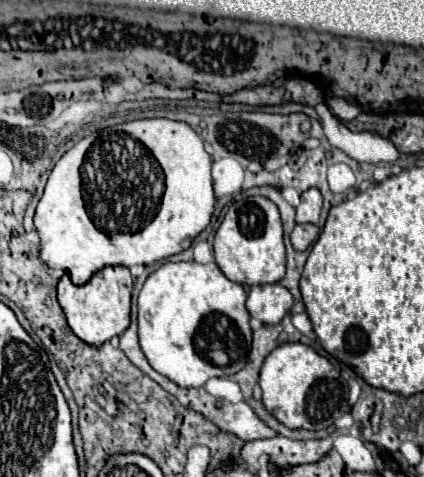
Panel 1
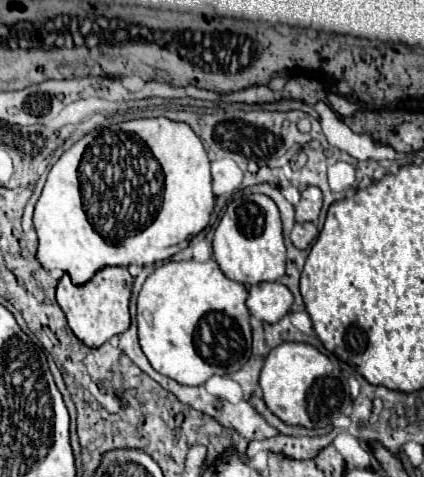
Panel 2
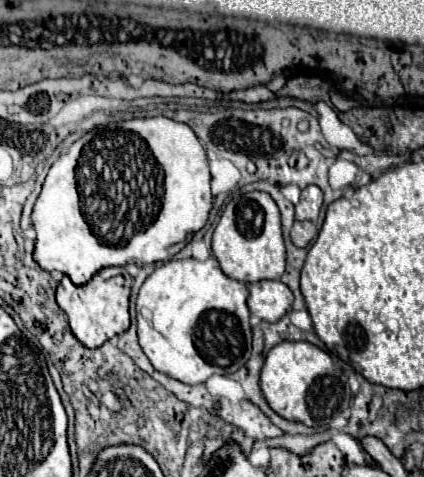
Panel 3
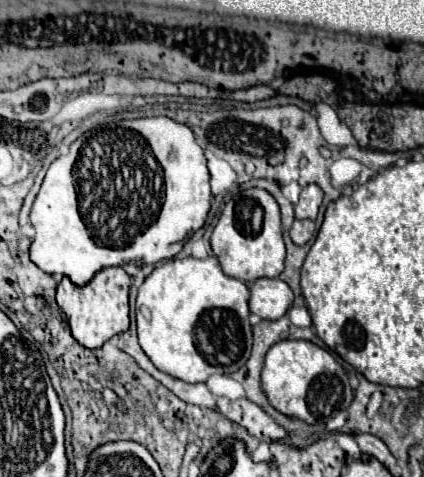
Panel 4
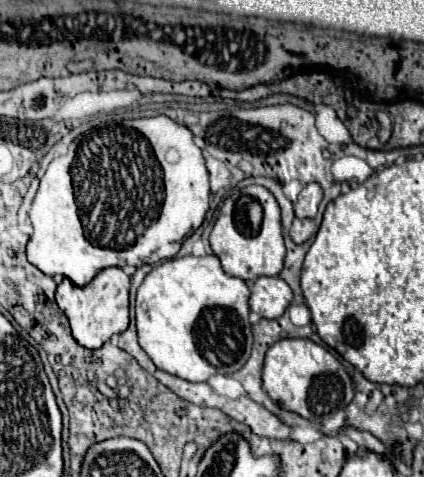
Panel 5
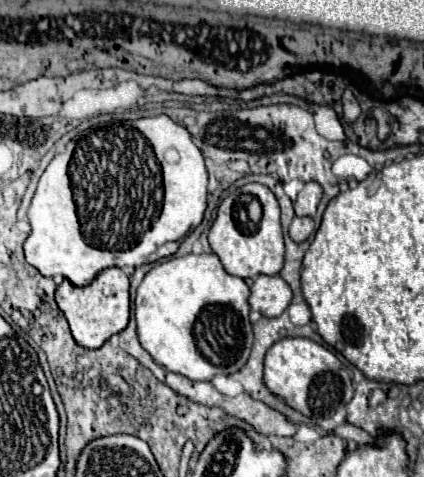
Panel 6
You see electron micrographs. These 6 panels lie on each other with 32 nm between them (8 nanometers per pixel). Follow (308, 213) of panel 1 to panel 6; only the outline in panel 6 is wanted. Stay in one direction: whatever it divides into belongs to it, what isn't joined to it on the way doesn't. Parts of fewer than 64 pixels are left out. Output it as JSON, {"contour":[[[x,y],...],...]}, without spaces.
{"contour":[[[308,182],[302,192],[298,194],[298,200],[294,202],[294,212],[296,216],[314,216],[316,208],[322,200],[322,188],[318,182]]]}

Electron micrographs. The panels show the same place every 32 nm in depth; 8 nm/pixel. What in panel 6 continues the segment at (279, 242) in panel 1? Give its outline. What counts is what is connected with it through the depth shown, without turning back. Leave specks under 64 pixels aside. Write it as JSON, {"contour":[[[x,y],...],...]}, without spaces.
{"contour":[[[246,184],[232,190],[218,206],[218,216],[210,228],[208,242],[224,270],[232,276],[254,280],[260,274],[278,274],[284,264],[285,245],[276,196],[262,184]]]}

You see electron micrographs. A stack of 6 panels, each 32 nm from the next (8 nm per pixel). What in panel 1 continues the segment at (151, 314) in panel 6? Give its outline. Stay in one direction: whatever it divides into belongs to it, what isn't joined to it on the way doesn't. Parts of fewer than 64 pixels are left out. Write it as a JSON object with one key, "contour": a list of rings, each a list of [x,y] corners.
{"contour":[[[166,262],[156,272],[152,272],[148,276],[148,280],[144,282],[144,286],[142,286],[142,290],[140,290],[138,296],[137,325],[140,348],[142,348],[144,356],[148,358],[150,366],[156,372],[160,372],[162,376],[166,376],[168,380],[176,382],[182,388],[200,388],[200,386],[204,386],[208,382],[208,378],[214,378],[214,376],[232,376],[240,368],[244,368],[244,364],[248,362],[248,352],[250,352],[250,344],[252,344],[252,330],[250,330],[250,324],[248,324],[250,314],[248,314],[244,302],[246,302],[246,290],[240,284],[228,280],[220,272],[220,268],[216,266],[216,262],[210,262],[210,264],[198,264],[198,262]]]}

